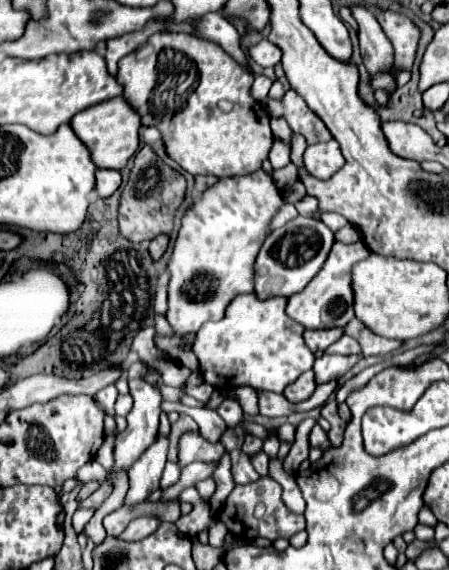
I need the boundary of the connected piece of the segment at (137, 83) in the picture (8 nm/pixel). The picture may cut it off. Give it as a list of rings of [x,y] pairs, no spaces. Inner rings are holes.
[[[180,32],[156,34],[150,38],[150,44],[156,48],[154,54],[144,60],[124,58],[116,76],[124,86],[126,102],[138,112],[142,126],[158,128],[166,154],[190,174],[238,176],[256,172],[272,148],[272,130],[270,116],[250,96],[254,72],[238,64],[218,44],[196,36]],[[154,104],[166,106],[168,114]]]

